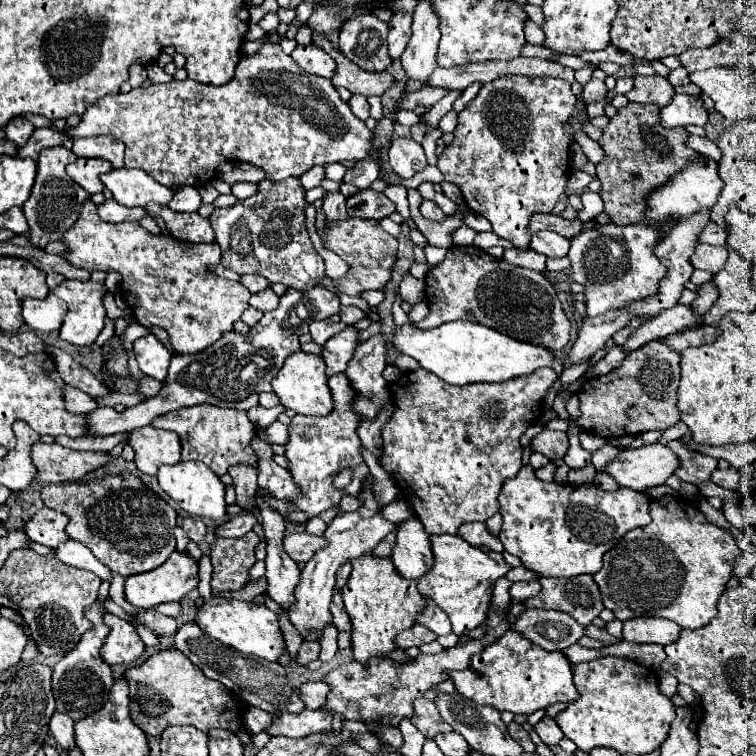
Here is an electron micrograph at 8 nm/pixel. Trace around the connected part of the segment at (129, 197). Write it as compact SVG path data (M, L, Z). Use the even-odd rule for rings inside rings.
M112 169L106 175L100 175L100 181L112 191L114 199L124 207L144 207L150 201L168 205L174 197L174 191L156 183L146 171L136 169Z

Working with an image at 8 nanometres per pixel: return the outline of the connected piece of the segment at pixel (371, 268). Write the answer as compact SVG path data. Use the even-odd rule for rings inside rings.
M348 217L344 221L338 223L330 223L324 221L324 247L328 251L334 251L336 255L340 255L348 265L350 271L344 279L340 281L332 281L328 275L324 275L320 279L318 285L322 285L324 289L334 291L336 295L360 295L364 291L370 289L384 289L386 283L392 279L392 267L396 263L396 249L398 249L398 239L392 237L390 233L386 233L378 221L370 221L370 219L360 219L360 217Z

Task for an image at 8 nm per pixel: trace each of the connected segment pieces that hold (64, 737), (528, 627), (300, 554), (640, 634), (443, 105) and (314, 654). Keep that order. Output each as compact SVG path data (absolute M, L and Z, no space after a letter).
M54 713L52 719L50 719L50 733L54 735L56 743L64 749L74 749L76 743L74 743L74 735L72 735L72 727L74 727L74 721L70 719L70 715L66 713Z
M546 609L522 611L512 629L546 651L564 651L574 645L584 631L570 615Z
M294 533L284 537L284 551L298 563L306 563L320 547L324 547L324 537L308 535L308 533Z
M636 617L624 621L622 637L630 643L658 643L658 645L670 645L678 639L678 633L682 629L666 619L660 617Z
M450 91L446 97L442 97L442 99L422 117L422 123L426 125L426 131L438 127L438 121L452 109L452 103L454 103L460 95L462 95L462 91Z
M306 639L306 641L302 643L302 647L298 649L296 657L292 659L292 663L306 665L306 663L318 659L318 655L320 655L320 643L318 643L318 641L310 641L310 639Z

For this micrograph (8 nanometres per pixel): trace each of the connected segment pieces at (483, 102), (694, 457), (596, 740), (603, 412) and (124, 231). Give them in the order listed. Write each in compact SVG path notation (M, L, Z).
M504 75L484 83L480 93L458 115L454 141L446 145L436 163L444 179L458 185L466 205L474 213L484 215L492 223L492 231L498 237L512 241L518 249L528 249L528 219L538 211L552 211L560 195L564 195L564 185L568 181L566 173L570 167L570 135L564 129L564 121L568 121L574 103L576 97L570 83L556 77Z
M668 441L666 445L680 459L680 467L676 469L676 475L682 481L694 483L694 485L700 485L704 481L710 481L712 471L718 467L718 461L714 457L700 455L698 451L690 451L688 447L684 447L684 443L678 443L678 441Z
M608 655L586 663L574 663L572 673L580 699L560 711L554 721L580 751L590 753L596 747L610 747L620 755L648 755L666 741L676 713L672 701L660 693L658 677L652 669L630 659Z
M664 339L652 341L632 351L624 363L602 377L586 379L578 389L580 411L578 425L596 437L636 435L650 429L666 431L680 421L676 411L676 391L680 375L680 353L664 345Z
M92 201L84 203L84 211L76 225L64 237L68 245L68 261L88 271L118 271L122 275L122 297L134 317L144 325L158 325L168 331L170 343L182 353L196 353L210 347L248 307L250 291L212 273L212 265L220 263L220 247L202 243L184 247L184 241L164 235L152 235L138 223L104 223L96 215Z

